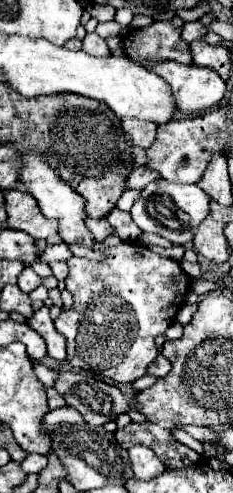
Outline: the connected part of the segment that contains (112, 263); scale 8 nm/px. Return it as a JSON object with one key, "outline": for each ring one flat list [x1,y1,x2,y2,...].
{"outline":[[136,241,106,245,104,259,100,261,70,257,68,267,70,275,66,277,66,289,72,293,74,305,72,309,62,311,62,315,54,321,56,331,66,339,66,361,76,369,92,371,118,383,132,383,146,375,148,365,158,355,154,339,176,321,176,313,184,305,186,291,190,289,190,277,176,261,156,255]]}

